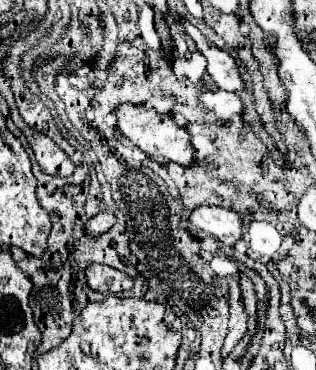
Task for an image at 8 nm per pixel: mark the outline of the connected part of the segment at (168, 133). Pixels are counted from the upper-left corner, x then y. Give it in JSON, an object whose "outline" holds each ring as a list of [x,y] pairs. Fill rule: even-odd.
{"outline":[[[121,105],[117,107],[117,127],[119,131],[131,139],[141,151],[145,151],[147,155],[155,155],[155,157],[163,157],[167,161],[173,161],[173,163],[179,163],[179,165],[185,165],[185,167],[191,167],[195,163],[195,149],[189,141],[189,133],[179,127],[171,115],[161,115],[157,113],[155,109],[147,109],[143,105]]]}

